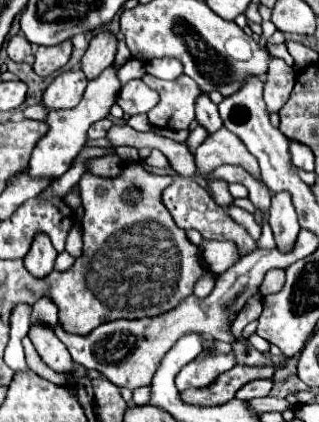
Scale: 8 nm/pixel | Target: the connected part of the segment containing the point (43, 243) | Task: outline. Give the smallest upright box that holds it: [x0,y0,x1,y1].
[25,233,57,277]

